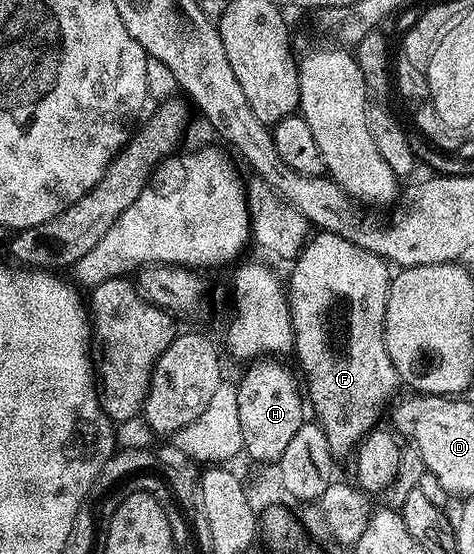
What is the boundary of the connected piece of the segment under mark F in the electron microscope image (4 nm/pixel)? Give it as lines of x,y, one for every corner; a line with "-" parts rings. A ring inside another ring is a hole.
320,231
303,246
291,267
291,285
289,281
286,290
291,307
291,326
295,332
293,357
299,360
307,376
305,397
310,412
311,409
315,412
314,420
325,431
325,439
329,441
332,454
350,454
360,439
380,424
379,412
383,404
390,399
391,392
401,385
393,367
393,359
389,359
383,334
387,292
393,273
382,257
340,235

